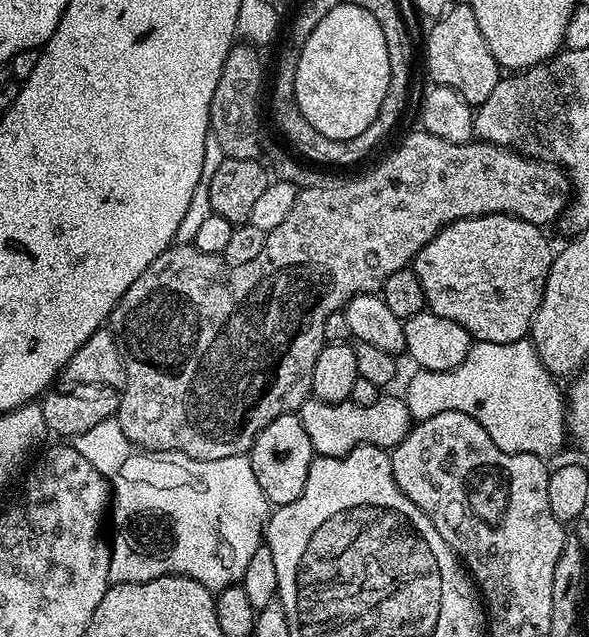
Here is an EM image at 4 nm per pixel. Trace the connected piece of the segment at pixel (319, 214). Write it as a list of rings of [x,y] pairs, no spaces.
[[[416,131],[417,133],[409,133],[401,141],[401,146],[394,151],[390,157],[385,157],[378,163],[374,169],[366,171],[362,177],[353,177],[350,181],[337,181],[334,185],[313,185],[310,189],[302,188],[298,192],[295,199],[295,207],[287,215],[287,219],[283,219],[283,223],[279,223],[279,227],[275,227],[270,233],[265,235],[263,243],[263,251],[259,251],[259,256],[256,259],[251,259],[251,263],[239,263],[232,265],[225,261],[221,255],[207,255],[203,251],[199,251],[192,243],[187,245],[178,245],[176,243],[169,246],[163,251],[163,255],[159,255],[159,259],[155,259],[155,263],[151,263],[151,267],[147,267],[147,271],[143,271],[143,275],[139,275],[139,279],[135,279],[135,283],[131,283],[131,287],[127,287],[127,291],[119,299],[119,303],[111,314],[111,328],[113,337],[117,341],[117,345],[121,349],[121,357],[125,361],[125,370],[127,371],[127,387],[123,391],[123,399],[121,405],[115,414],[115,420],[123,427],[123,435],[127,435],[127,439],[138,449],[153,449],[155,451],[175,451],[187,455],[191,459],[199,459],[200,461],[210,461],[211,459],[227,459],[228,457],[240,457],[248,454],[249,449],[255,443],[255,439],[259,435],[259,431],[263,431],[263,427],[267,427],[267,423],[271,423],[271,419],[279,419],[279,415],[287,415],[288,413],[297,413],[301,408],[301,404],[310,397],[313,388],[311,387],[311,374],[315,371],[315,359],[319,359],[319,351],[321,346],[326,344],[325,336],[323,335],[323,323],[327,323],[327,315],[339,313],[344,310],[347,302],[355,295],[360,293],[377,293],[380,287],[390,275],[395,275],[395,271],[412,266],[413,259],[416,257],[419,250],[427,247],[427,243],[431,243],[431,239],[435,239],[437,232],[443,227],[447,227],[451,223],[455,223],[459,219],[471,219],[472,217],[482,217],[483,215],[491,215],[492,213],[502,213],[503,215],[511,215],[523,219],[532,225],[548,226],[548,221],[553,221],[564,214],[571,200],[571,182],[568,173],[561,168],[560,165],[548,160],[538,159],[536,157],[525,157],[522,153],[516,153],[513,149],[508,149],[502,145],[488,145],[485,141],[476,139],[467,143],[447,143],[447,139],[439,139],[435,135],[424,131]]]

